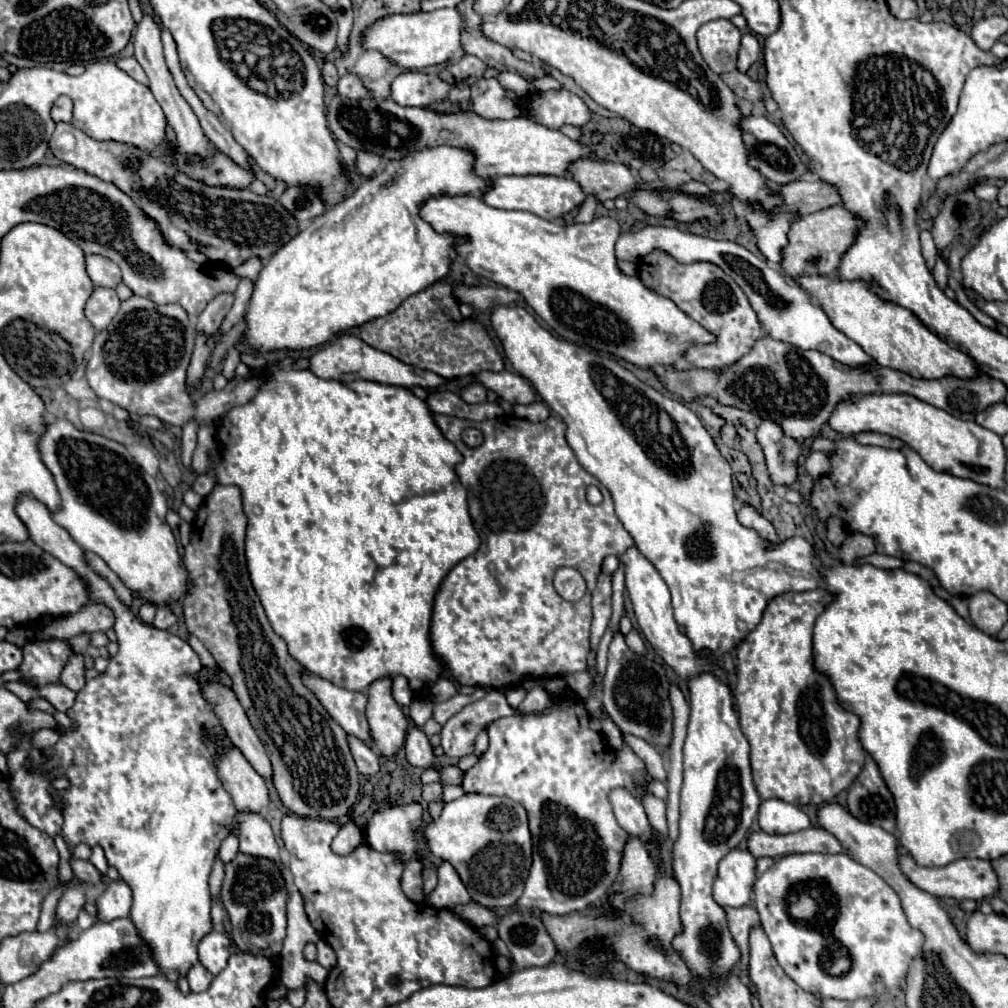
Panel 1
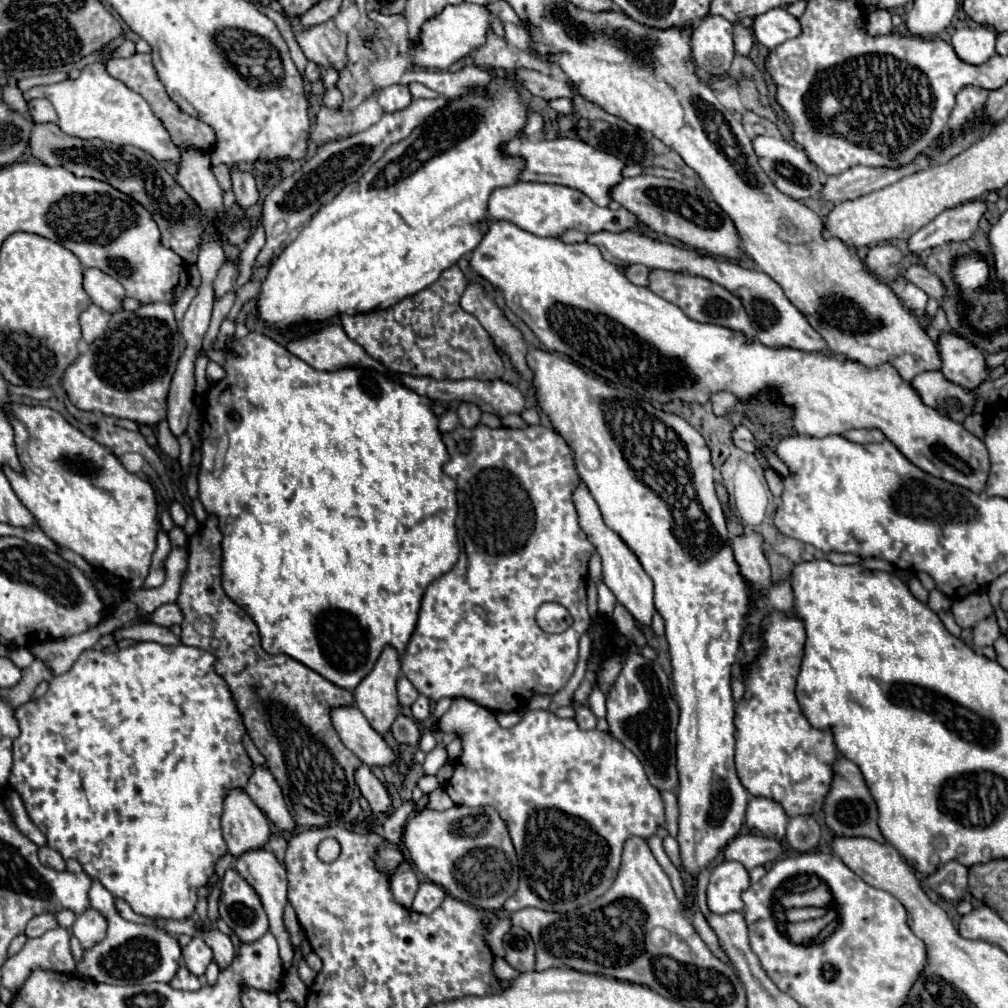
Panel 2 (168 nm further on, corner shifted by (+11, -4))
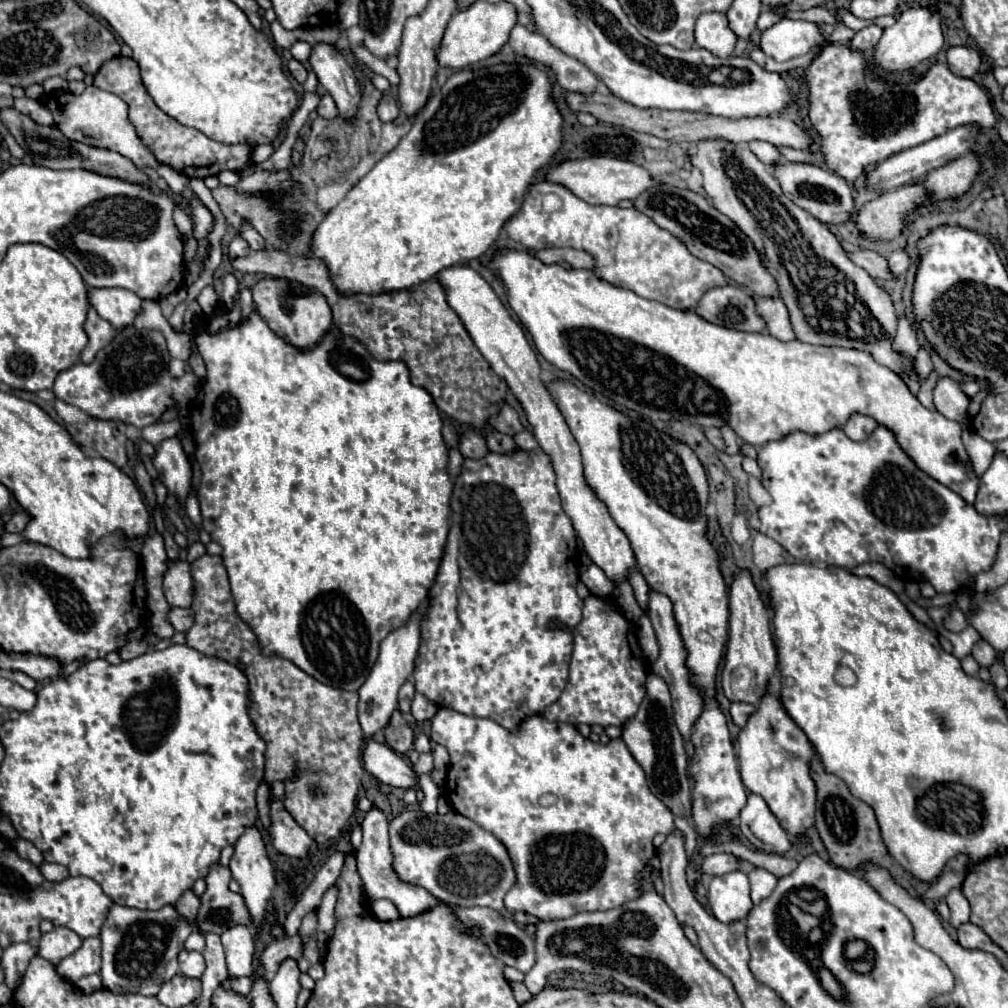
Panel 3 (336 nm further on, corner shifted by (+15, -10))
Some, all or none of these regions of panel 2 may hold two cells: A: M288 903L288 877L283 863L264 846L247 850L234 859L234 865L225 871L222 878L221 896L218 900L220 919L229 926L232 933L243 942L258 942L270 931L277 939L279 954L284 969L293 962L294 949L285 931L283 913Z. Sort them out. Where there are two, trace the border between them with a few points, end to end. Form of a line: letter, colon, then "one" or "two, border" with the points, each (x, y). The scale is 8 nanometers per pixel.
A: two, border (234, 866), (234, 869), (254, 889), (260, 899), (270, 930)

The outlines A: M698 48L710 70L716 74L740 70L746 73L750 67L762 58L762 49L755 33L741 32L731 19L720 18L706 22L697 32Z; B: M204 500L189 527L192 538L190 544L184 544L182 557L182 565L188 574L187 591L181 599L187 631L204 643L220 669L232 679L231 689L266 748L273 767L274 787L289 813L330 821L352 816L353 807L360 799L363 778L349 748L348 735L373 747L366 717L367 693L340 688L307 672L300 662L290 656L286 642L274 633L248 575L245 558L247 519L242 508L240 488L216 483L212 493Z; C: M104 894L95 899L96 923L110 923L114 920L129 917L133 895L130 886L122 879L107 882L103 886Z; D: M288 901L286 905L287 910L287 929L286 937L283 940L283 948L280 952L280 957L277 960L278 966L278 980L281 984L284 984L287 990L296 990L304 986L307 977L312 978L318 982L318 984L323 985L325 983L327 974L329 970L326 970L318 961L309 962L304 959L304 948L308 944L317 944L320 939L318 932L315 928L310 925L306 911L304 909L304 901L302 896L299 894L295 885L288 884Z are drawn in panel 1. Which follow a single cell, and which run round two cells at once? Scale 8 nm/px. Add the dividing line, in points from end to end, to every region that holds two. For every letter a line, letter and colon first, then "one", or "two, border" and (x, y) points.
A: two, border (742, 32), (736, 59), (737, 68)
B: two, border (307, 672), (302, 675), (303, 683), (315, 695), (327, 713), (348, 734)
C: one
D: one

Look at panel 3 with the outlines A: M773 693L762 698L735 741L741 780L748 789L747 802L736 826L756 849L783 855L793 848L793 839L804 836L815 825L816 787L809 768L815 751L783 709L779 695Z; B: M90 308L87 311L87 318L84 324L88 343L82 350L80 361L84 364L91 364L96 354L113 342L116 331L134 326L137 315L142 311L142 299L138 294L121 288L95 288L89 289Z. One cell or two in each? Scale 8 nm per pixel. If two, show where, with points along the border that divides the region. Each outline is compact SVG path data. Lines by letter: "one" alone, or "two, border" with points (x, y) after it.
A: two, border (748, 793), (756, 793), (766, 803), (780, 826), (793, 838)
B: two, border (90, 306), (103, 317), (116, 330)

